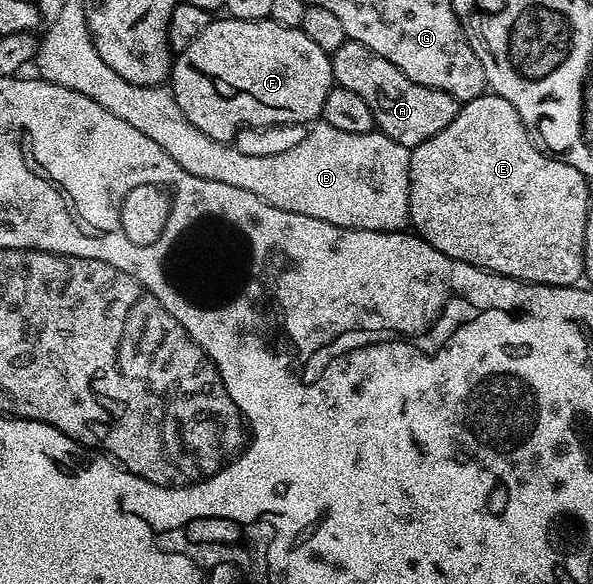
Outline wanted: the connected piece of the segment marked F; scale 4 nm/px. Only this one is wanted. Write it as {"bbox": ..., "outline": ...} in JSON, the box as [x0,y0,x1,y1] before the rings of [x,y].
{"bbox":[168,17,336,143],"outline":[[[229,17],[218,18],[211,21],[208,29],[204,29],[204,33],[200,33],[200,37],[196,37],[196,41],[192,41],[192,45],[188,45],[188,49],[177,52],[176,58],[172,63],[172,70],[168,76],[169,86],[176,97],[176,105],[180,105],[184,117],[188,117],[188,121],[192,121],[192,125],[196,125],[196,129],[200,129],[200,133],[208,133],[208,137],[212,137],[221,143],[230,143],[233,140],[233,135],[241,127],[274,127],[277,123],[306,123],[305,125],[310,125],[315,121],[321,120],[324,101],[331,89],[336,85],[334,74],[332,73],[332,65],[330,64],[330,55],[327,51],[320,49],[320,45],[315,45],[308,38],[308,33],[304,33],[301,27],[276,25],[276,21],[271,19],[240,21]]]}

